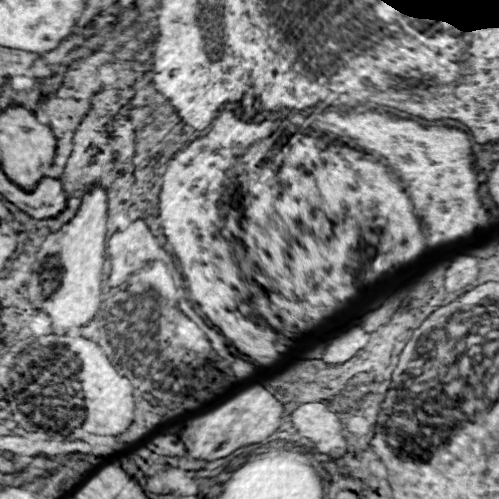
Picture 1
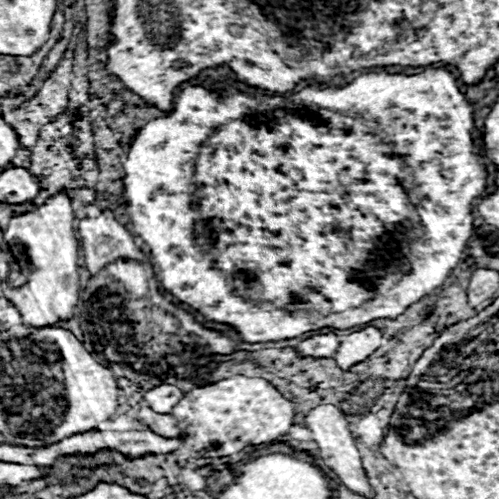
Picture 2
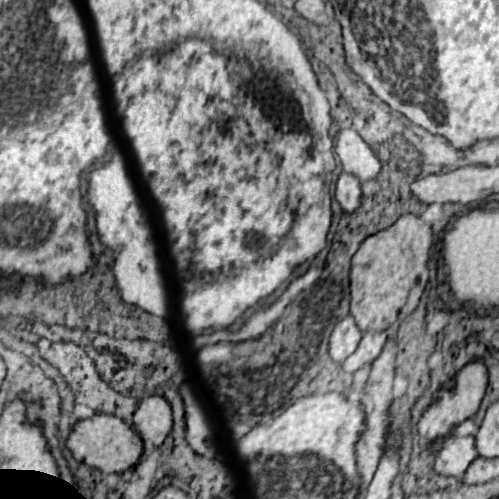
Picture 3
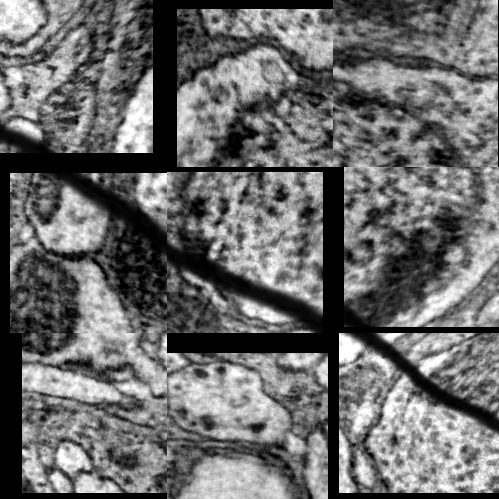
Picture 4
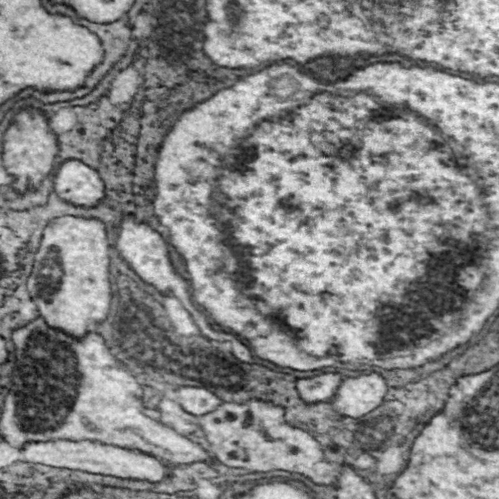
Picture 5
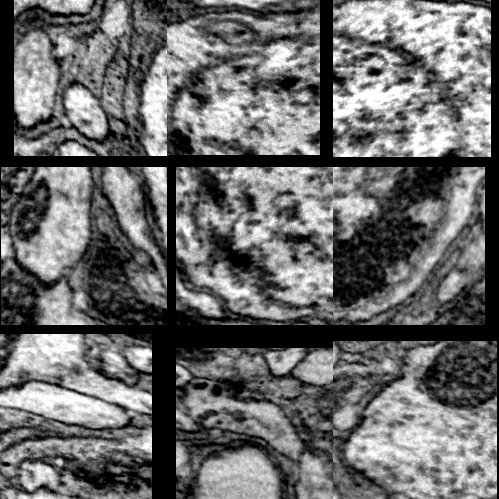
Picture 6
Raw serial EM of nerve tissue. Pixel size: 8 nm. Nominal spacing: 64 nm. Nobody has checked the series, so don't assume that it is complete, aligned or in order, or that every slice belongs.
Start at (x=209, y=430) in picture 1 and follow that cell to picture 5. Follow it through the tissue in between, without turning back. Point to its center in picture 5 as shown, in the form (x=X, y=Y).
(x=253, y=436)

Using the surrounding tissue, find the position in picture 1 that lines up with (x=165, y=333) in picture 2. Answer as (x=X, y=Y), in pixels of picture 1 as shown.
(x=186, y=349)

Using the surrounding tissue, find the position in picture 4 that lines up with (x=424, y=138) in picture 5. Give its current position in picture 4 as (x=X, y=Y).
(x=412, y=123)

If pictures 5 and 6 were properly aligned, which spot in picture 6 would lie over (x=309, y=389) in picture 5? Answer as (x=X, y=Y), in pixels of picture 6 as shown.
(x=283, y=357)

